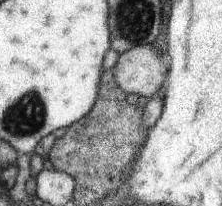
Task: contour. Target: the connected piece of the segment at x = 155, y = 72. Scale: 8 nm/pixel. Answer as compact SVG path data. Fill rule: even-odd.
M143 44L129 48L119 54L119 58L112 67L116 84L125 93L137 93L141 97L153 96L161 85L165 83L168 70L167 59L157 50L154 44Z

